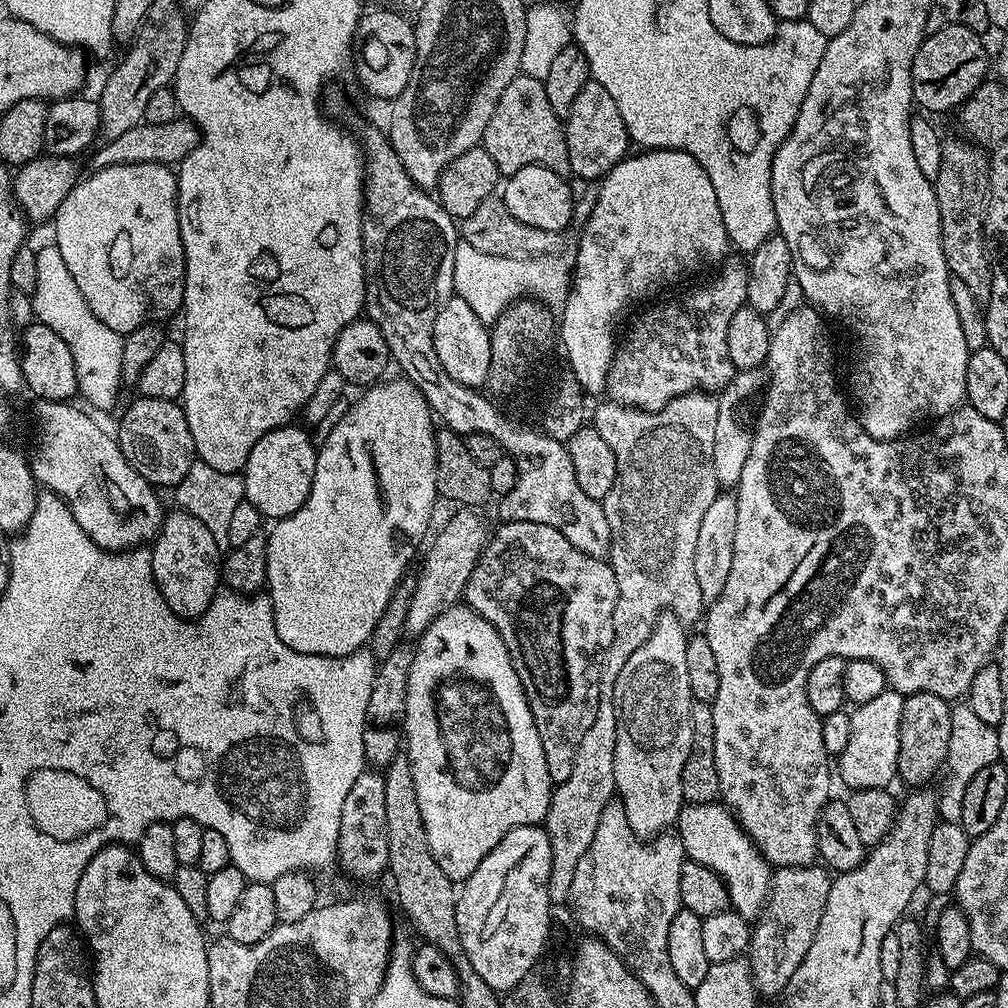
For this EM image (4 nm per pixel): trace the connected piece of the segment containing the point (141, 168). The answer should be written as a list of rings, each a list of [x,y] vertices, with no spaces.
[[[142,162],[141,164],[115,164],[105,168],[96,168],[93,176],[81,179],[66,194],[62,206],[58,206],[54,217],[56,224],[56,237],[54,243],[70,274],[74,278],[78,290],[82,290],[82,298],[86,298],[86,306],[94,310],[94,318],[98,322],[106,322],[110,330],[121,334],[134,331],[136,327],[148,324],[152,321],[167,322],[172,315],[179,313],[184,306],[184,279],[186,278],[186,266],[184,265],[184,247],[182,246],[182,234],[180,233],[180,219],[178,218],[178,202],[176,201],[176,172],[167,164],[151,164]]]

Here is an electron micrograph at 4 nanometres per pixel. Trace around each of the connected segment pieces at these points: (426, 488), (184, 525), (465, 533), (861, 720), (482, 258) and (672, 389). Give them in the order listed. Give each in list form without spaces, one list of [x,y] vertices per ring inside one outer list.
[[[403,378],[387,380],[368,386],[363,397],[352,402],[348,408],[349,412],[329,430],[324,445],[322,443],[319,445],[316,454],[314,482],[310,486],[310,494],[306,498],[306,502],[292,516],[275,521],[271,525],[272,532],[267,533],[266,574],[268,579],[266,581],[266,595],[272,600],[274,626],[278,630],[278,638],[282,638],[282,642],[286,642],[286,646],[290,646],[302,654],[348,656],[351,652],[361,651],[374,634],[374,628],[378,626],[394,590],[409,571],[408,563],[415,558],[420,543],[422,543],[422,548],[426,537],[429,535],[428,523],[431,522],[432,511],[436,508],[436,491],[438,491],[436,482],[437,429],[432,428],[434,417],[426,398],[410,381]]]
[[[183,510],[169,511],[151,545],[152,573],[162,598],[176,616],[195,618],[203,614],[222,584],[222,549],[206,526]]]
[[[456,512],[444,524],[444,529],[431,537],[427,545],[428,557],[424,560],[424,573],[416,579],[414,598],[410,600],[410,610],[406,610],[405,633],[418,638],[448,608],[455,608],[461,603],[466,582],[474,574],[474,566],[484,552],[484,545],[490,539],[490,528],[480,521],[476,512]]]
[[[885,690],[871,702],[855,705],[850,712],[850,738],[846,741],[846,750],[838,758],[838,780],[848,790],[874,790],[888,788],[891,780],[897,779],[898,734],[902,724],[902,706],[904,695],[900,692]]]
[[[457,243],[454,250],[453,293],[462,298],[478,314],[478,318],[489,326],[503,314],[515,300],[531,298],[553,310],[563,309],[568,301],[568,290],[572,286],[574,260],[571,255],[551,256],[495,256],[482,254],[474,246]]]
[[[732,259],[719,265],[720,273],[705,288],[696,288],[673,304],[648,308],[633,322],[628,337],[619,341],[616,357],[612,359],[607,399],[641,408],[643,412],[657,412],[682,394],[698,391],[716,394],[731,382],[734,369],[730,354],[724,356],[725,332],[696,336],[696,328],[730,330],[730,318],[747,305],[748,269],[743,259]]]

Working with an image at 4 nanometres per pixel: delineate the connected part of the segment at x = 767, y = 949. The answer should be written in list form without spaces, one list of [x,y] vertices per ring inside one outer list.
[[[816,862],[801,868],[777,868],[773,871],[768,901],[754,921],[752,942],[746,953],[752,981],[761,997],[779,997],[790,978],[794,978],[794,970],[802,966],[802,958],[806,958],[814,934],[818,934],[818,922],[822,922],[822,910],[826,910],[832,882],[829,869]]]

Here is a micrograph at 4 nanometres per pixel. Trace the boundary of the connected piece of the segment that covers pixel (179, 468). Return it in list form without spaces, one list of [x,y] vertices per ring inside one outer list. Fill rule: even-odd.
[[[140,396],[124,412],[120,420],[120,429],[115,429],[114,435],[120,442],[120,449],[142,474],[157,489],[175,489],[176,485],[186,477],[193,460],[197,459],[194,438],[190,434],[190,426],[186,422],[186,414],[183,407],[177,401],[163,400],[162,398],[150,398]]]

